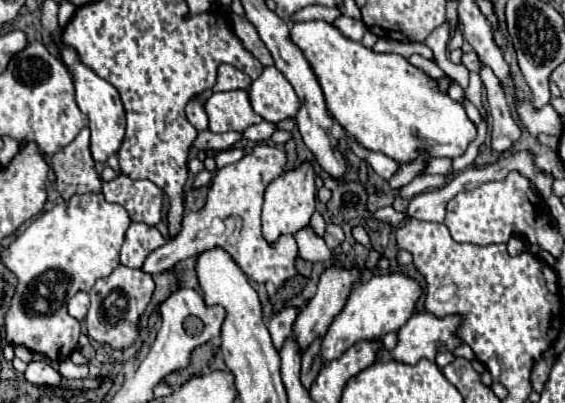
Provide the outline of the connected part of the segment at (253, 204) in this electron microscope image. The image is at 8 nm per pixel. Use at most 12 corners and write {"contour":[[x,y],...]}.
{"contour":[[258,143],[216,171],[206,205],[144,261],[162,273],[214,247],[256,283],[296,275],[292,235],[262,237],[286,151]]}

